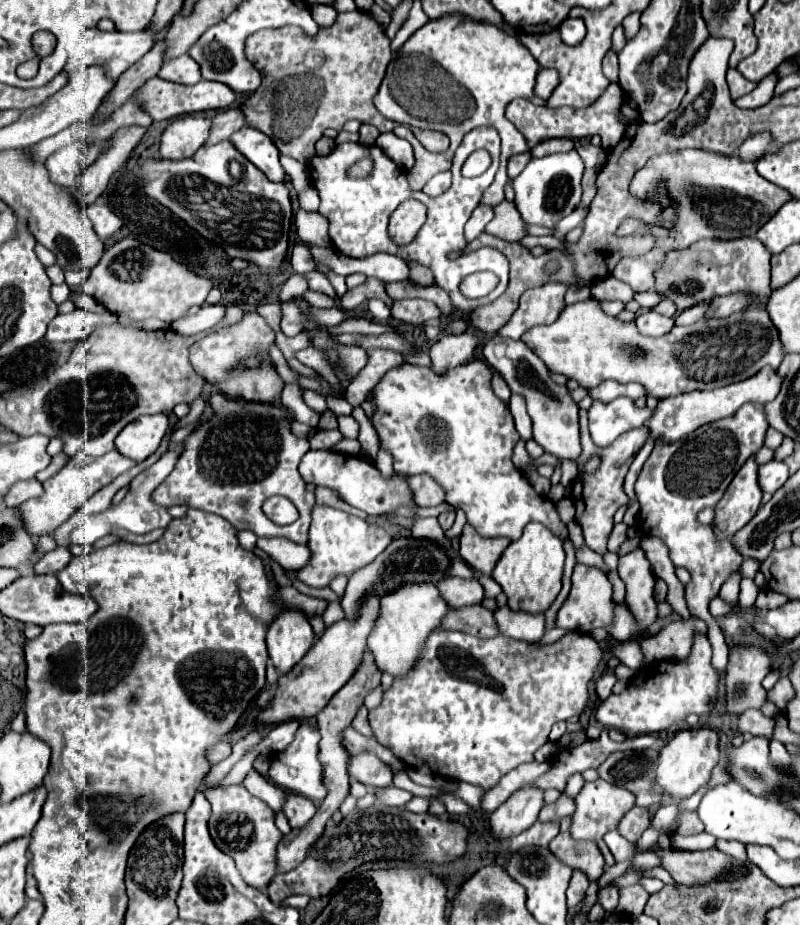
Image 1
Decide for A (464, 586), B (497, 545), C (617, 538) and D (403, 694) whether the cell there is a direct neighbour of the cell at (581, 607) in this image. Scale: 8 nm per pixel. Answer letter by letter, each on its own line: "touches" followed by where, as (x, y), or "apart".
A: apart
B: apart
C: apart
D: touches (578, 631)

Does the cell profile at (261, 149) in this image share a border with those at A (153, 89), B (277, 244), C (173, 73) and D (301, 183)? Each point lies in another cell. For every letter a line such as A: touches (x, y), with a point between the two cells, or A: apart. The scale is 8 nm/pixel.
A: apart
B: touches (253, 164)
C: apart
D: touches (281, 164)

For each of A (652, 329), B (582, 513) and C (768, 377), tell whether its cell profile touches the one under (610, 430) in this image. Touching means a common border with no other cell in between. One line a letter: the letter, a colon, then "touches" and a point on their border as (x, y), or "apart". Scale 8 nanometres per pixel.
A: apart
B: touches (613, 440)
C: touches (648, 419)

